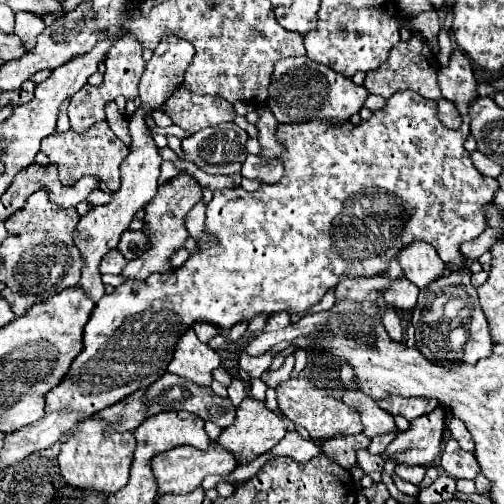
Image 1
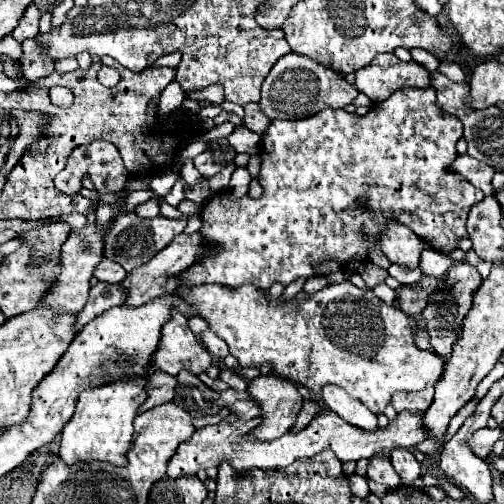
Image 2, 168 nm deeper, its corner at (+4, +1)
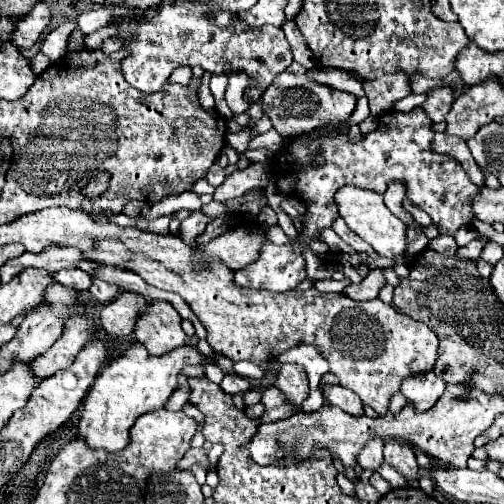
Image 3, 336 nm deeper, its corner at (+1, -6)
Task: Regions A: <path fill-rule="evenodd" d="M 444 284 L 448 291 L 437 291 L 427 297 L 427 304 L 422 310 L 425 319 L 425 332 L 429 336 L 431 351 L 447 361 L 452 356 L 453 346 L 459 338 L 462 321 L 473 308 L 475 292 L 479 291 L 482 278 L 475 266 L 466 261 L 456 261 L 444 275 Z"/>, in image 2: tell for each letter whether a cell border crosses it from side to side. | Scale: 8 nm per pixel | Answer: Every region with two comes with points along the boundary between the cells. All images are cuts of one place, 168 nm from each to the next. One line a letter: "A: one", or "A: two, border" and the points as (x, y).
A: one

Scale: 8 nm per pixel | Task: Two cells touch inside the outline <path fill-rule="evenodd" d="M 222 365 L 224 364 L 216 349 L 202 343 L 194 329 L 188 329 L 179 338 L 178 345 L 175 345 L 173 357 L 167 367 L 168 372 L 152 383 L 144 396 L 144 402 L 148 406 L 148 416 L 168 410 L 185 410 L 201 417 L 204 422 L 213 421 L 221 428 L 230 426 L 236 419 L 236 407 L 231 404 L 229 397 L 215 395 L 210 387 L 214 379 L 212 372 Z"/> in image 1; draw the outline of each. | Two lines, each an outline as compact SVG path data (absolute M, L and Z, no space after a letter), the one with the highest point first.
M190 328L179 338L167 371L193 383L210 386L215 369L224 365L216 349L202 343Z
M169 372L149 386L144 396L144 402L148 406L148 416L168 410L185 410L201 417L204 422L213 421L221 428L230 426L236 419L236 407L231 404L229 397L219 397L219 395L215 395L210 386L193 383L189 379Z

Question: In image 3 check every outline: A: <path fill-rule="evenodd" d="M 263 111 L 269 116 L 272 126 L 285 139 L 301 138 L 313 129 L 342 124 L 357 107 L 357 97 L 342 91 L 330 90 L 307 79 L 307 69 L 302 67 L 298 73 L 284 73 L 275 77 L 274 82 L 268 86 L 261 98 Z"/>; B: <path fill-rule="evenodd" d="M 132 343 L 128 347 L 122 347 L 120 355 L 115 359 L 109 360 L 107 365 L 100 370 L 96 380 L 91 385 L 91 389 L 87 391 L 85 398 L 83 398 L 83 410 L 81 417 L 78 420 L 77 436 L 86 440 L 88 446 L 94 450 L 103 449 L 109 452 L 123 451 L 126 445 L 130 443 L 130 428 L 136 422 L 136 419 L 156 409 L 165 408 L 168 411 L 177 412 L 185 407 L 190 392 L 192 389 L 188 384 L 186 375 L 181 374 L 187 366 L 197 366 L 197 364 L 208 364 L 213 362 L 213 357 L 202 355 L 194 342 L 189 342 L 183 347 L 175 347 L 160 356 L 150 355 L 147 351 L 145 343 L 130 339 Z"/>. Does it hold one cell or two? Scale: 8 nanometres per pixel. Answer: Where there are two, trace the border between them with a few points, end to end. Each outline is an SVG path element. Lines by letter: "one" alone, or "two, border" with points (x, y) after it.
A: one
B: two, border (181, 374), (178, 377), (178, 386), (167, 399), (164, 404), (165, 407)

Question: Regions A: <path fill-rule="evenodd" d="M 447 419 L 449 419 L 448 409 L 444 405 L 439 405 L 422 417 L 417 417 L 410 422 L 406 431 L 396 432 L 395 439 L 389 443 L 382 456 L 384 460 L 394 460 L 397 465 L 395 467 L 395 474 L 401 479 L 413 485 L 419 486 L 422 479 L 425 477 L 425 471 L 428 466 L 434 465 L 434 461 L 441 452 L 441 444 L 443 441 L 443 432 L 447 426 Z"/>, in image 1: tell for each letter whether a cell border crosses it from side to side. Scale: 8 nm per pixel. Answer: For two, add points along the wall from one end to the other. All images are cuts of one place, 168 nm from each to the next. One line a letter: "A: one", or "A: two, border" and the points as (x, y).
A: two, border (397, 464), (422, 464), (425, 468)

